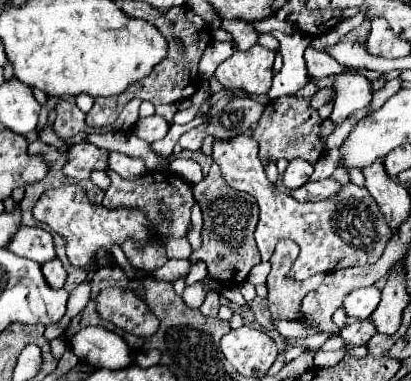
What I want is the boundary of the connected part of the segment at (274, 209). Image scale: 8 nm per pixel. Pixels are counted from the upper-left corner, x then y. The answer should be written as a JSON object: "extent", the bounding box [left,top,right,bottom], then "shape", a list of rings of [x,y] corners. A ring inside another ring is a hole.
{"extent":[214,136,392,280],"shape":[[[252,136],[232,138],[232,142],[214,142],[214,162],[222,168],[224,180],[234,190],[248,192],[256,198],[260,208],[260,222],[256,228],[256,244],[262,254],[262,262],[268,262],[274,246],[282,238],[290,238],[300,246],[300,256],[296,258],[288,278],[306,280],[316,272],[332,272],[350,266],[374,264],[384,252],[392,230],[380,212],[376,200],[366,194],[364,188],[348,182],[330,200],[320,202],[296,202],[292,196],[280,192],[264,174],[262,162],[258,158],[258,142]]]}

